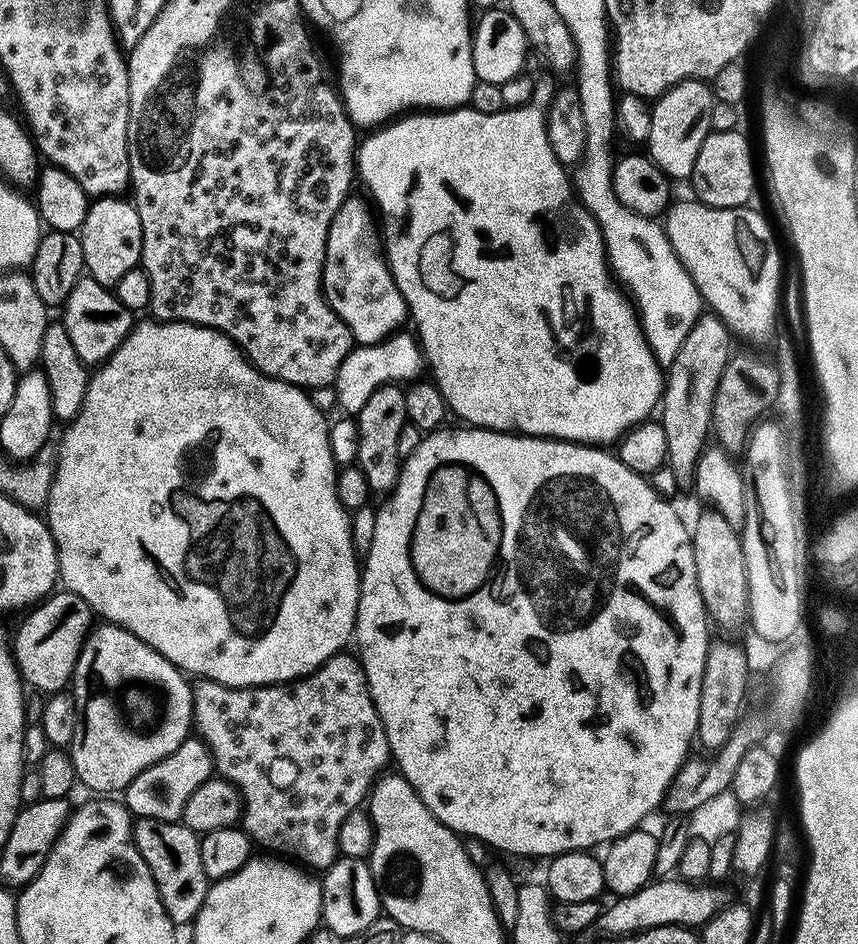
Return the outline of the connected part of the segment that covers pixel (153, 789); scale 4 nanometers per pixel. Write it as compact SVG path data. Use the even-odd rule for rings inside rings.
M190 738L182 746L178 746L174 754L150 766L150 770L142 770L142 774L138 774L138 778L134 778L134 782L130 782L130 786L124 789L122 800L136 820L179 824L184 819L190 797L200 787L206 786L215 772L216 763L208 745L199 738Z

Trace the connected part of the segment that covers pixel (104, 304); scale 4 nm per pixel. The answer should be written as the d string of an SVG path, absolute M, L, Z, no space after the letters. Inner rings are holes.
M85 274L74 286L70 298L66 298L62 309L62 323L66 326L66 334L70 334L70 342L74 342L74 350L78 350L78 358L89 366L103 366L108 359L119 350L122 342L136 327L137 317L117 298L115 291L100 285L92 276Z

